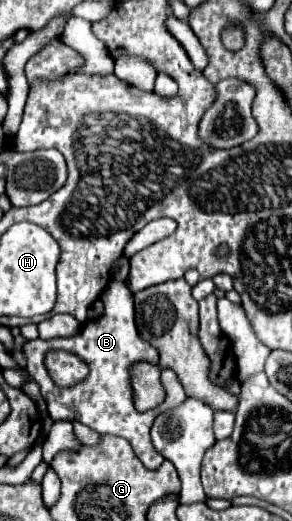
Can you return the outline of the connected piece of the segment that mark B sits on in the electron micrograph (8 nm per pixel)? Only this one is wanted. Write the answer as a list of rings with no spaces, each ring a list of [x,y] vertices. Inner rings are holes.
[[[112,280],[110,286],[106,286],[106,290],[102,294],[102,302],[104,302],[104,310],[106,310],[104,316],[96,322],[86,322],[82,326],[80,334],[76,334],[74,338],[56,338],[50,342],[36,338],[32,342],[26,342],[24,344],[24,354],[28,358],[26,370],[34,378],[34,382],[40,386],[40,394],[48,406],[48,414],[54,420],[78,420],[84,426],[96,430],[98,434],[114,434],[114,436],[126,438],[132,444],[140,462],[146,468],[156,470],[164,462],[164,458],[152,446],[152,440],[150,440],[152,422],[158,414],[180,406],[188,396],[180,388],[176,378],[172,378],[172,384],[166,382],[168,396],[166,396],[164,404],[160,404],[158,408],[148,410],[148,412],[138,412],[134,408],[130,370],[136,362],[158,364],[158,350],[152,344],[148,344],[146,340],[142,340],[142,336],[138,334],[138,326],[134,320],[134,300],[132,300],[132,292],[126,282]],[[56,348],[64,348],[66,352],[72,352],[82,362],[86,362],[86,366],[90,370],[88,378],[84,378],[82,382],[78,382],[74,386],[66,386],[66,388],[56,386],[44,364],[46,354]]]

